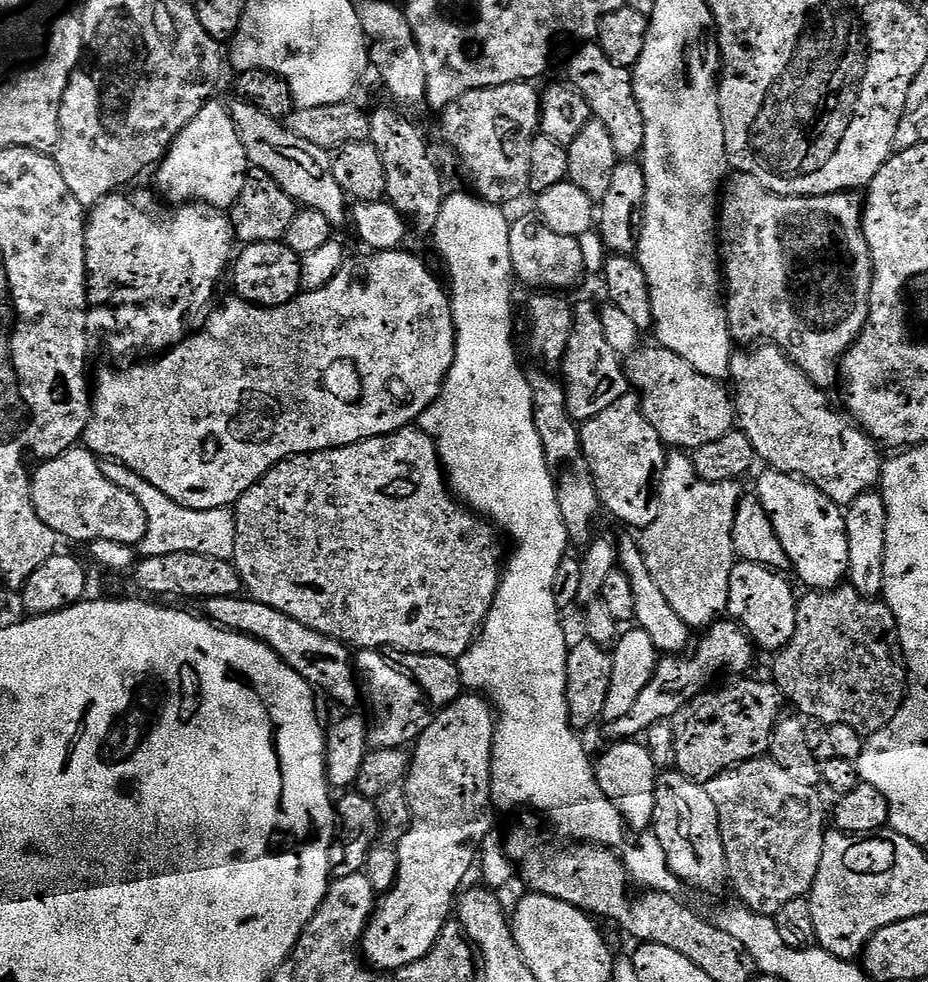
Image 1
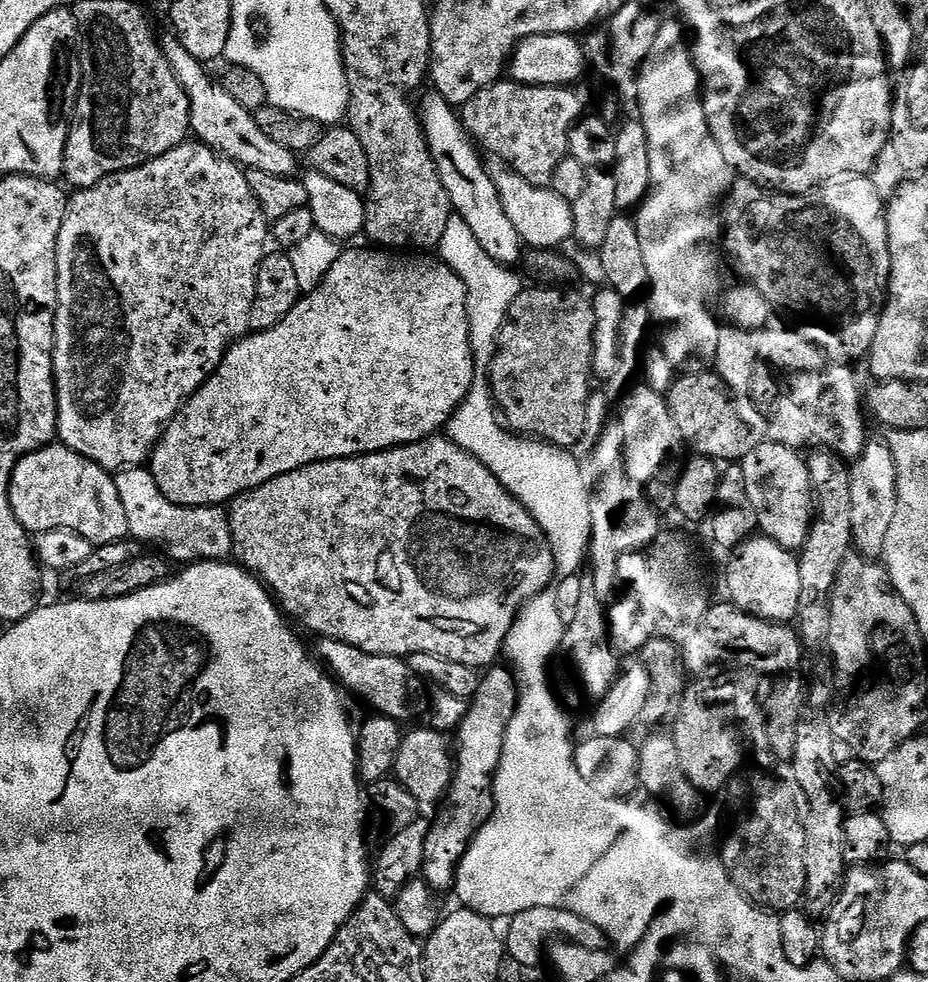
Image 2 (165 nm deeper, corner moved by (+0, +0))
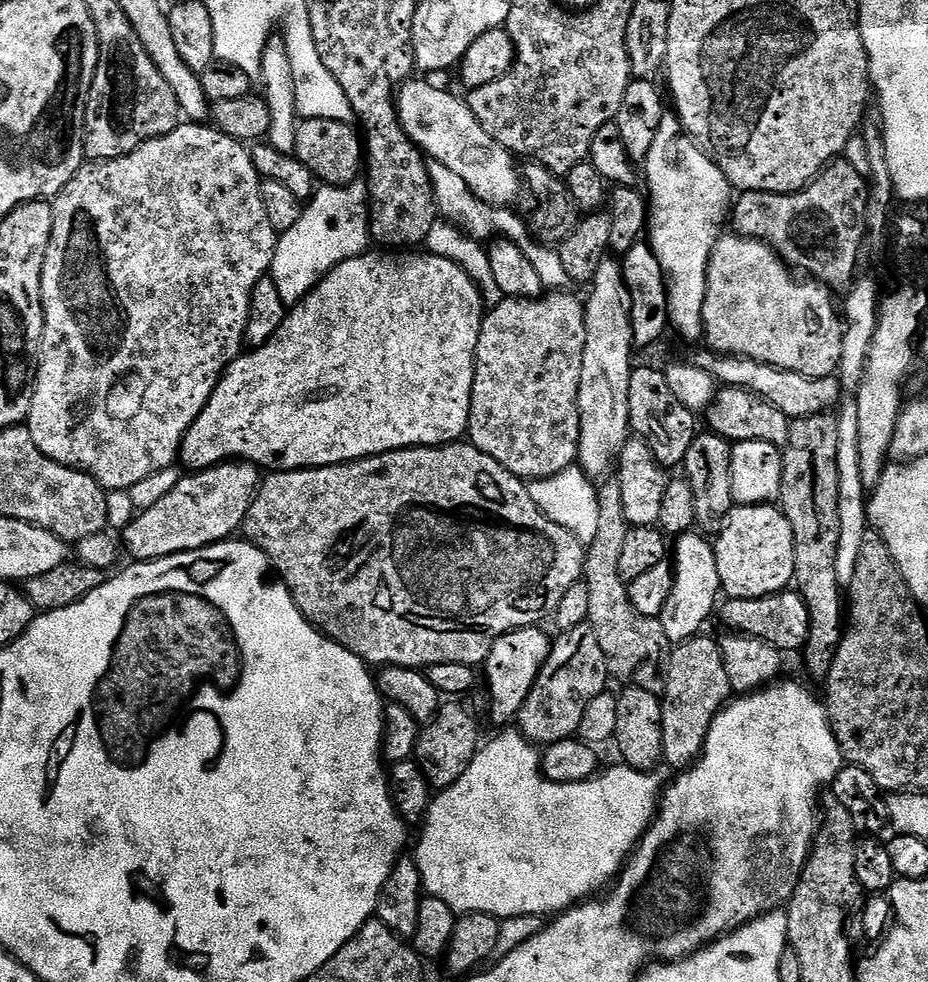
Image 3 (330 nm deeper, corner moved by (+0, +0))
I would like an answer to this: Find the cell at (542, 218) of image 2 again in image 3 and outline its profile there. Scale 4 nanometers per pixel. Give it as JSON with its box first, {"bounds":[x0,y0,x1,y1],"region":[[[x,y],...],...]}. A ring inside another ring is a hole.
{"bounds":[396,78,524,207],"region":[[[419,78],[405,81],[397,91],[396,108],[407,136],[435,163],[443,164],[492,207],[513,207],[524,190],[512,153],[498,145],[474,117],[467,101]]]}

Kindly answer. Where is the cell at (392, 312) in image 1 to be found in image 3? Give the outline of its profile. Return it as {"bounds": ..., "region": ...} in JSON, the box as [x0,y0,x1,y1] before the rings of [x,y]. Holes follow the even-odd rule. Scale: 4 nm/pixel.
{"bounds":[179,250,486,473],"region":[[[369,250],[364,255],[350,258],[327,272],[305,300],[291,305],[282,326],[278,326],[278,334],[274,334],[270,342],[260,348],[245,351],[228,367],[214,394],[210,394],[202,414],[198,414],[194,426],[190,426],[190,430],[184,435],[184,440],[180,443],[179,463],[189,473],[201,472],[215,464],[235,459],[255,464],[261,470],[293,472],[299,468],[325,468],[331,464],[348,464],[351,460],[364,460],[368,456],[377,456],[383,452],[397,452],[399,448],[438,448],[441,444],[457,443],[468,431],[470,398],[476,369],[476,347],[486,305],[480,295],[480,287],[459,266],[441,256],[421,252]]]}

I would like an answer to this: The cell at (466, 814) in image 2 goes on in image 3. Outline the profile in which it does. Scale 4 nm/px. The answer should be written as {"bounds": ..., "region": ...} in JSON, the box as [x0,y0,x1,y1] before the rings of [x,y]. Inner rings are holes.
{"bounds":[482,626,553,726],"region":[[[533,626],[530,628],[515,628],[512,632],[507,632],[502,638],[498,638],[494,642],[487,660],[482,665],[483,679],[484,676],[488,679],[486,691],[490,701],[490,717],[492,716],[494,723],[500,724],[496,726],[508,726],[515,721],[516,715],[522,710],[522,706],[526,702],[526,698],[530,694],[530,690],[534,686],[542,666],[546,662],[546,658],[550,654],[553,637],[551,635],[547,636],[542,629],[543,627]]]}

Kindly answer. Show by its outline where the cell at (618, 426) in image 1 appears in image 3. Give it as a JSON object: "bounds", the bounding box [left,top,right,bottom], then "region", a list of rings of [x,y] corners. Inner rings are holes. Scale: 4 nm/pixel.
{"bounds":[629,367,698,470],"region":[[[633,367],[630,378],[629,390],[629,429],[639,439],[650,446],[654,458],[666,470],[679,469],[686,458],[686,450],[696,441],[698,429],[696,429],[697,413],[691,412],[686,406],[682,406],[673,391],[667,386],[665,373],[659,368]]]}

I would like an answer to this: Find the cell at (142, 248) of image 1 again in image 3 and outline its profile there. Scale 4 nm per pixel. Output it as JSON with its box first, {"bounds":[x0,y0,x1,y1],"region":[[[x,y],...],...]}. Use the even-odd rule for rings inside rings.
{"bounds":[26,122,278,492],"region":[[[181,122],[177,124],[176,129],[170,134],[148,140],[142,146],[138,146],[138,150],[134,150],[122,158],[85,162],[78,170],[78,174],[74,174],[74,178],[70,178],[70,182],[51,201],[52,213],[54,214],[54,230],[50,234],[50,246],[44,255],[42,290],[40,291],[42,306],[44,307],[44,333],[40,339],[40,364],[36,367],[34,398],[30,402],[30,414],[26,421],[26,427],[30,430],[30,438],[34,442],[34,446],[38,446],[38,450],[42,450],[42,454],[46,454],[46,458],[50,458],[67,468],[90,474],[108,492],[129,490],[136,483],[142,482],[143,479],[150,478],[151,475],[158,474],[159,471],[166,470],[177,463],[180,454],[180,443],[184,440],[184,435],[188,433],[190,426],[194,426],[194,422],[198,418],[198,414],[202,414],[210,394],[214,394],[218,382],[224,377],[228,367],[236,361],[237,356],[241,355],[242,349],[245,347],[244,331],[248,325],[248,311],[250,310],[252,291],[254,286],[258,286],[260,280],[269,275],[272,267],[278,234],[274,230],[274,226],[270,226],[270,218],[266,218],[266,206],[262,206],[262,194],[260,193],[261,183],[258,170],[252,161],[252,153],[243,143],[227,136],[219,128],[209,126],[207,123]]]}

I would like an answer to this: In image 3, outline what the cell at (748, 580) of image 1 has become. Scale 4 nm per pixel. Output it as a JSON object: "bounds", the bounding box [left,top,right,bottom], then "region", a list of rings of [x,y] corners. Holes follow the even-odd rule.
{"bounds":[714,504,795,598],"region":[[[741,504],[733,507],[723,530],[714,540],[718,578],[725,597],[766,598],[785,591],[795,581],[794,530],[779,507],[772,504]]]}

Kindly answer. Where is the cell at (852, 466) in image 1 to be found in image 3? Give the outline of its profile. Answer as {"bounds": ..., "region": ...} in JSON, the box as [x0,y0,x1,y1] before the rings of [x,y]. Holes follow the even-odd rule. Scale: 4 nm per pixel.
{"bounds":[702,234,845,378],"region":[[[739,234],[721,235],[716,241],[714,250],[710,254],[708,263],[708,273],[706,274],[706,302],[702,302],[702,322],[704,323],[703,339],[708,340],[707,347],[711,351],[721,356],[749,356],[752,360],[766,362],[775,368],[782,370],[794,370],[794,374],[806,374],[810,378],[822,378],[831,376],[839,369],[840,359],[842,358],[843,334],[845,325],[842,323],[841,313],[832,305],[833,293],[827,284],[821,284],[811,278],[797,278],[793,269],[789,268],[780,255],[763,240],[753,240],[751,236],[741,236]]]}

